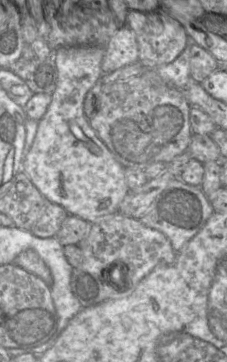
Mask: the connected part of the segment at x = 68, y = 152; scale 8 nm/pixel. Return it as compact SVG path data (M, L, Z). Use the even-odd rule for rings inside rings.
M104 40L98 42L86 42L86 43L78 43L78 44L66 44L63 46L59 46L56 50L54 50L54 62L57 68L57 84L54 93L52 94L52 100L48 109L44 116L38 121L38 129L32 143L32 146L28 153L25 154L24 159L22 161L22 171L24 171L27 176L30 178L31 182L34 186L39 190L39 192L46 198L47 201L60 205L63 207L68 215L77 216L89 223L94 222L98 218L103 216L118 213L118 207L121 201L124 199L126 194L129 191L125 180L125 172L123 167L113 156L113 154L108 150L105 144L100 140L96 132L91 128L89 125L89 121L85 116L83 103L88 91L95 85L95 83L100 79L103 75L101 63L104 57ZM75 122L79 128L82 130L83 134L89 139L90 141L87 143L85 141L78 140L70 130L70 123Z

